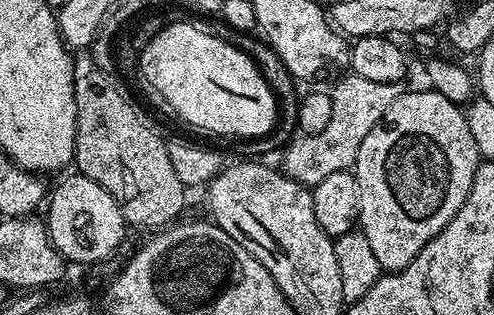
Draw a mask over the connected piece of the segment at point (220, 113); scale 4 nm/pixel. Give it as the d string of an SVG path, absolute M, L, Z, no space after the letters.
M193 22L163 27L141 54L141 74L183 121L201 130L261 138L271 133L277 122L279 98L260 68L239 47L208 34Z

